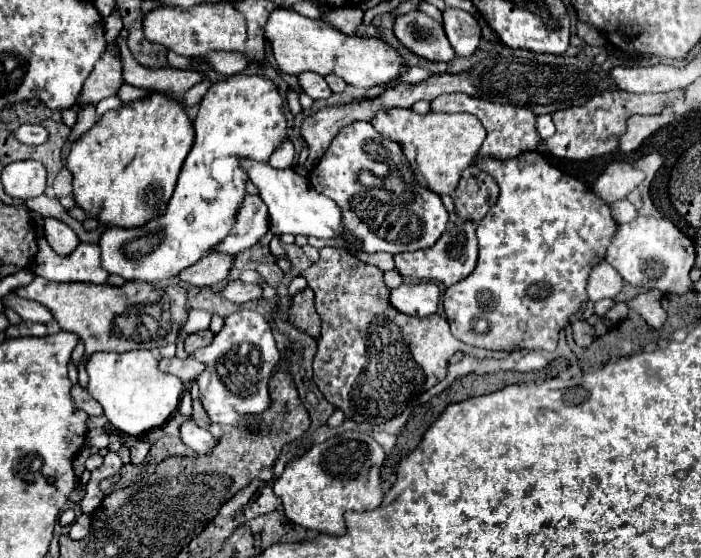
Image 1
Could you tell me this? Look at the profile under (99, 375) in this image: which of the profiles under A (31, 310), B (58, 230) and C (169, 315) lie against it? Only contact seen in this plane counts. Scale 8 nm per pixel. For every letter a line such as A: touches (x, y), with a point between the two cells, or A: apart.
A: apart
B: apart
C: touches (122, 352)

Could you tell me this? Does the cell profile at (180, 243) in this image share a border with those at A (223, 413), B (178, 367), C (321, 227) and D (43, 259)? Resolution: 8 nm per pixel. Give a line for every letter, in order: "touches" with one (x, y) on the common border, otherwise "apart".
A: apart
B: apart
C: touches (250, 158)
D: touches (98, 261)

